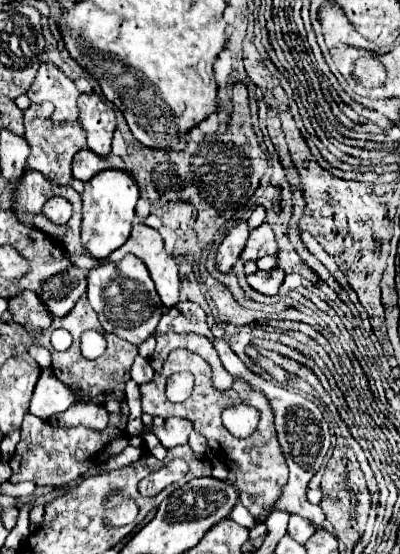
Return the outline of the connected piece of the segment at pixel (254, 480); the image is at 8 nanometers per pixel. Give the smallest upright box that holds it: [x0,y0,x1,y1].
[140,350,288,516]

